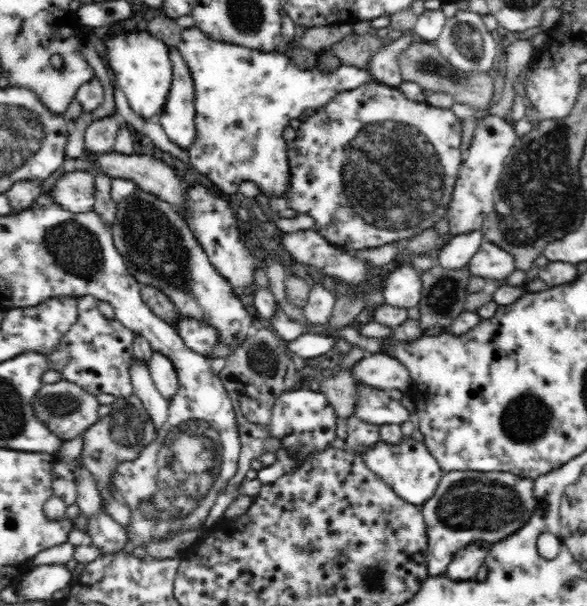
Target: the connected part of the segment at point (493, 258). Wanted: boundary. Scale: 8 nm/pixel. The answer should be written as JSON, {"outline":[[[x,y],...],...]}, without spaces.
{"outline":[[[486,240],[469,260],[467,269],[472,276],[497,281],[505,280],[518,268],[515,267],[515,257],[510,251]]]}

